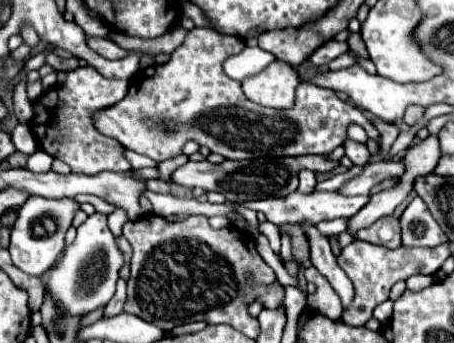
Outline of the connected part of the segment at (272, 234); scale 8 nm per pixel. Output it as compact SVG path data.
M265 221L260 223L259 230L262 234L264 234L268 238L272 250L276 254L279 254L281 247L281 236L279 227L271 222Z

